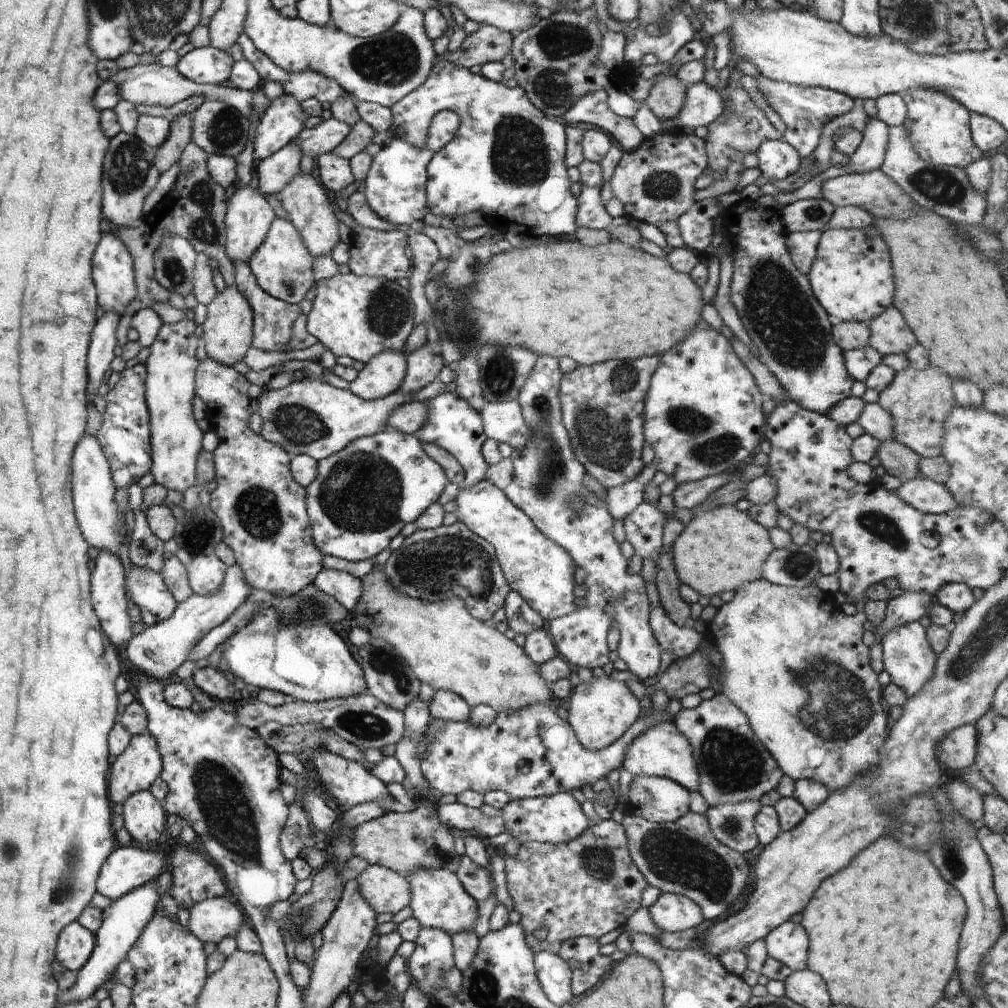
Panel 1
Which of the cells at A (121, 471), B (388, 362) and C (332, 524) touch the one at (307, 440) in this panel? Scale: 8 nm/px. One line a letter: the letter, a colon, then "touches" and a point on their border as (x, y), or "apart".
A: apart
B: touches (385, 395)
C: touches (351, 441)

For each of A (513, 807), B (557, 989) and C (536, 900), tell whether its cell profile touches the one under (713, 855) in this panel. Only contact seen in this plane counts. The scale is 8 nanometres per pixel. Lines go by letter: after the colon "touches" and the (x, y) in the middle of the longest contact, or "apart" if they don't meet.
A: apart
B: apart
C: touches (630, 855)

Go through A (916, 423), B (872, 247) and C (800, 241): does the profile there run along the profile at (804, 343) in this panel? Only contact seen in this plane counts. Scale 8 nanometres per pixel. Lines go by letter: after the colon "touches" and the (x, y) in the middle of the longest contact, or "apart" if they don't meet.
A: apart
B: touches (818, 300)
C: touches (791, 258)

